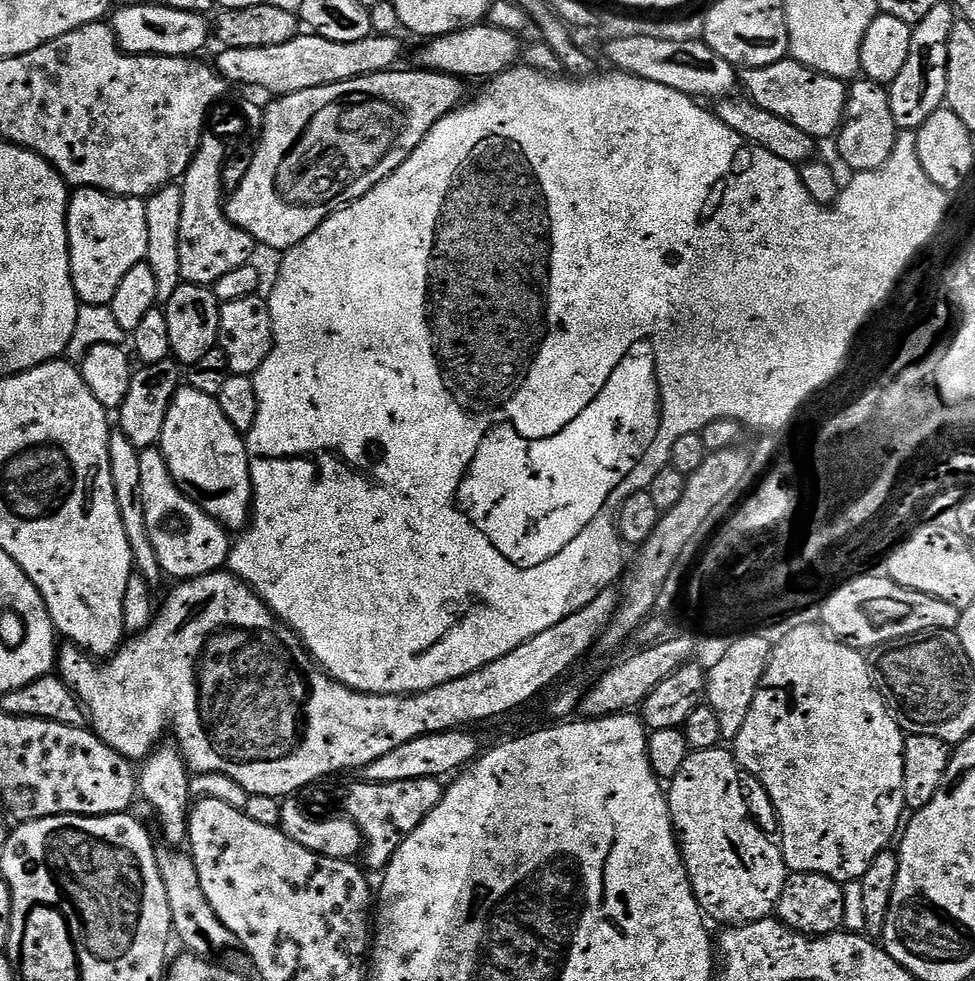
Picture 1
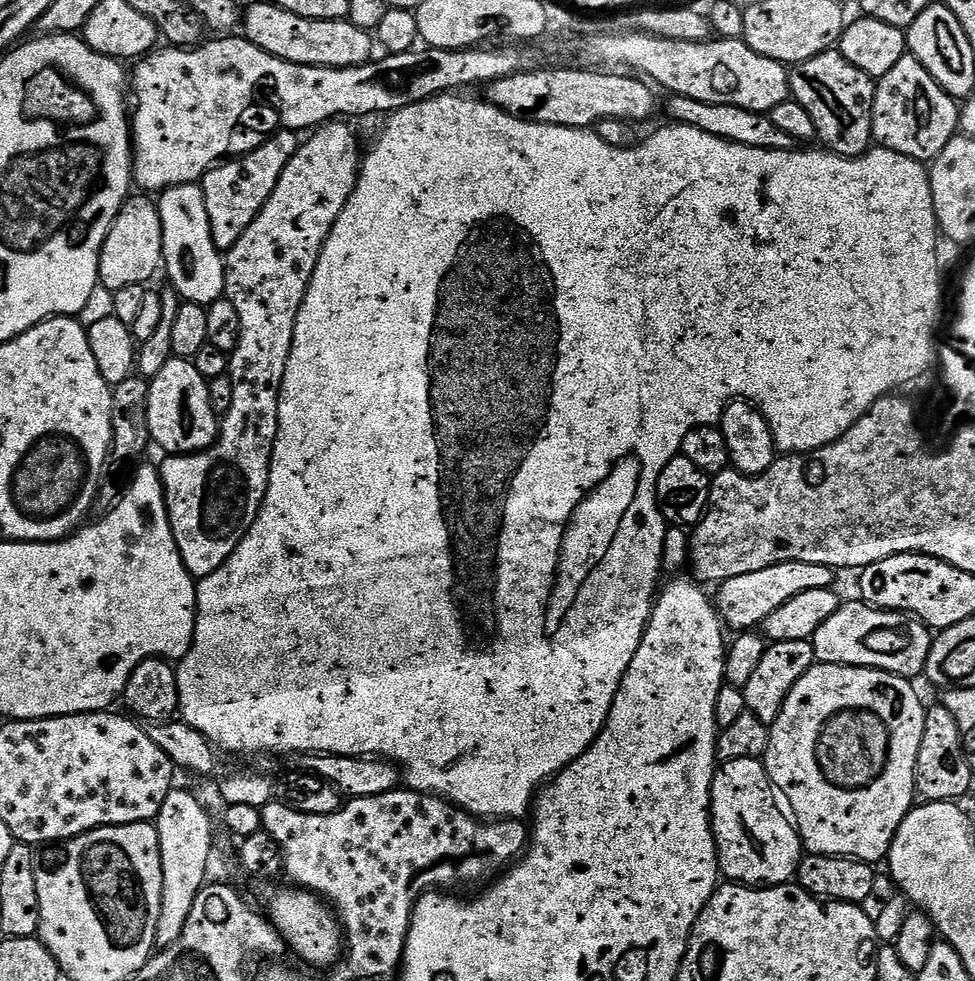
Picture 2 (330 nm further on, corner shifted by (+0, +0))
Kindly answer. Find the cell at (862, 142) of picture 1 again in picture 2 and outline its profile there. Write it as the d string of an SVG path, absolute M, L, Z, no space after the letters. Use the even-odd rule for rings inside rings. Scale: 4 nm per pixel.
M829 50L795 65L788 78L791 99L797 100L814 121L819 143L838 156L863 156L873 143L872 107L877 81L854 66L838 50Z

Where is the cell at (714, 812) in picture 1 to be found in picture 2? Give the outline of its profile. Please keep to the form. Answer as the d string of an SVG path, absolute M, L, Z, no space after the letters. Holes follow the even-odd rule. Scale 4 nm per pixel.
M725 760L717 767L716 777L712 779L710 806L716 857L720 860L720 875L725 881L745 886L771 886L789 883L795 877L796 868L802 859L800 833L796 831L795 823L786 815L785 809L776 805L775 799L772 781L760 760Z

